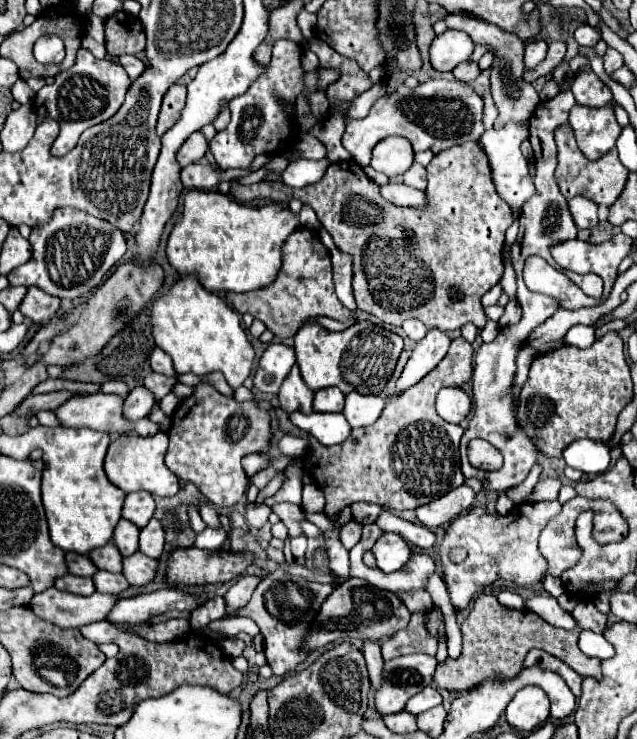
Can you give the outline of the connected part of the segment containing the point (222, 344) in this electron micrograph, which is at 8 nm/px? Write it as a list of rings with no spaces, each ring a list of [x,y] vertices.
[[[179,276],[175,286],[153,304],[153,336],[157,346],[173,358],[177,374],[223,372],[231,388],[243,386],[253,368],[255,350],[241,328],[241,318],[217,294],[207,292],[197,276]]]

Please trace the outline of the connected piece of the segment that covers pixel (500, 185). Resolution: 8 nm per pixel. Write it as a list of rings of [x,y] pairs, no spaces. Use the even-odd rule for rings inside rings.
[[[509,122],[505,128],[497,130],[495,136],[493,136],[493,130],[489,130],[479,140],[481,148],[485,150],[485,154],[489,158],[489,166],[491,166],[491,172],[493,172],[493,184],[497,188],[497,194],[513,208],[515,216],[521,214],[523,204],[535,194],[533,180],[529,178],[529,172],[527,172],[527,160],[521,154],[521,148],[519,148],[521,142],[529,136],[527,130],[523,130],[521,124],[523,122]]]

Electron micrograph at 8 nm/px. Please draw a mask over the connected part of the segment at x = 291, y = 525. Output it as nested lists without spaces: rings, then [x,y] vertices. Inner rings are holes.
[[[283,502],[283,504],[275,504],[275,506],[273,506],[273,512],[275,512],[275,514],[281,518],[281,522],[287,526],[291,538],[303,534],[301,524],[303,524],[307,518],[305,518],[305,512],[303,512],[299,506]]]

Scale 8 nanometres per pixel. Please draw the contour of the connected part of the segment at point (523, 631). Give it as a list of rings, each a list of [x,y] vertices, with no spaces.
[[[481,594],[467,618],[463,620],[463,652],[459,658],[451,660],[447,658],[437,666],[437,672],[433,674],[433,686],[445,688],[451,692],[463,692],[483,682],[483,678],[489,678],[491,674],[499,672],[503,678],[513,678],[523,670],[523,660],[531,648],[541,648],[555,658],[569,664],[579,676],[593,676],[601,678],[601,660],[585,656],[577,646],[577,632],[575,630],[563,630],[555,628],[547,622],[543,622],[541,616],[535,612],[523,608],[523,610],[509,610],[497,602],[493,594]]]

